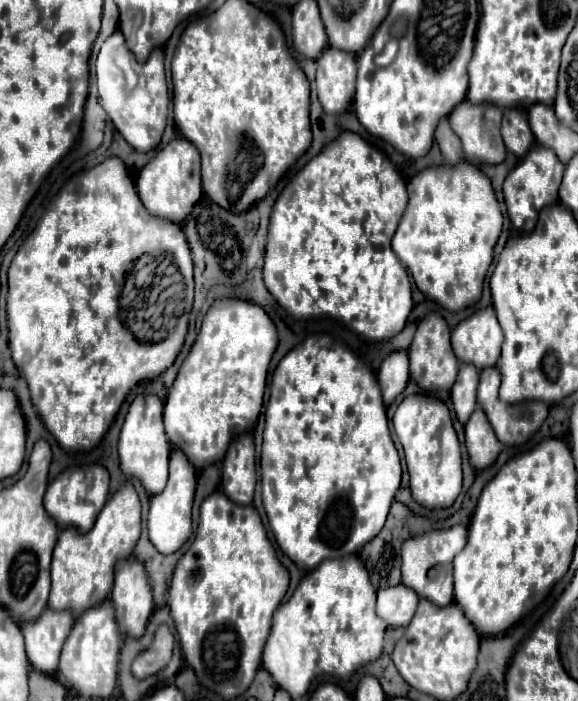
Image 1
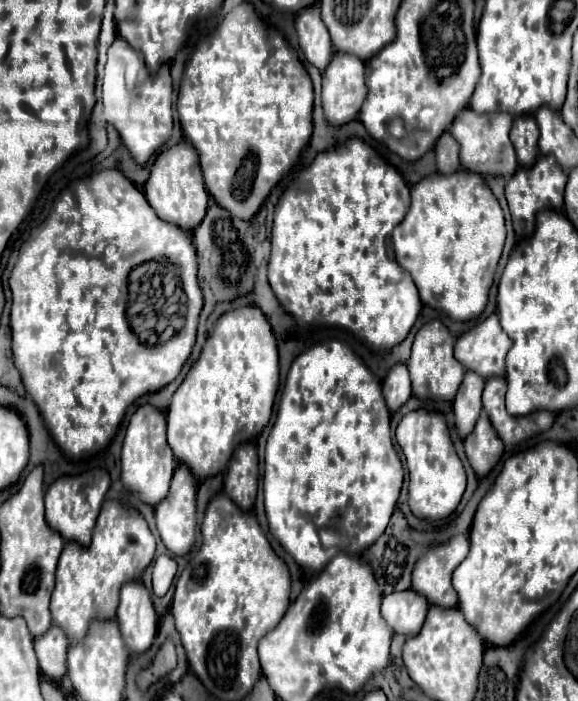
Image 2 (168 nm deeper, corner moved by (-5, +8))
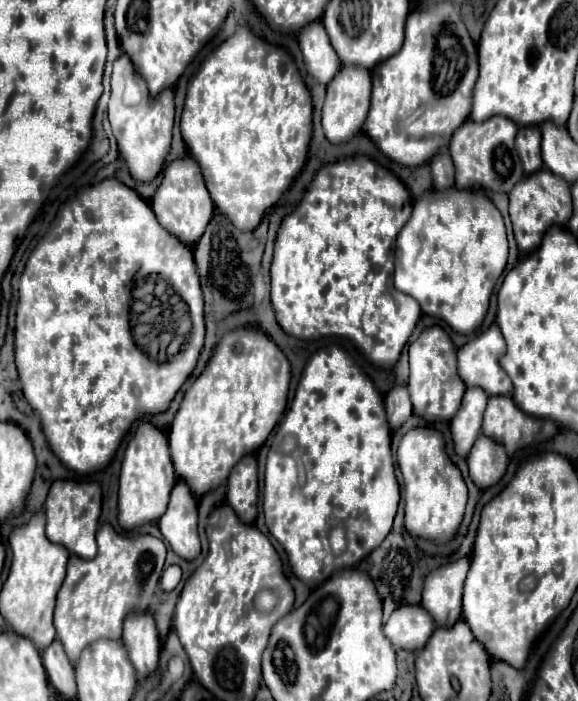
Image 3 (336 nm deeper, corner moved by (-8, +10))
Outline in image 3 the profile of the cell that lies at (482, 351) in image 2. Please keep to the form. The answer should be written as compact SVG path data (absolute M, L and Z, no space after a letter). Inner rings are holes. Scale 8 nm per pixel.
M496 324L464 344L458 350L458 376L462 382L468 388L482 388L488 396L508 396L512 392L512 380L500 368L504 348L504 336L500 336Z

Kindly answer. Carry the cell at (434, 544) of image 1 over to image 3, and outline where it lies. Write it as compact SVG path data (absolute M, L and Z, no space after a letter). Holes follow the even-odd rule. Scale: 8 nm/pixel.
M460 558L448 566L434 570L422 592L422 608L442 628L452 628L462 616L462 586L466 580L470 560Z

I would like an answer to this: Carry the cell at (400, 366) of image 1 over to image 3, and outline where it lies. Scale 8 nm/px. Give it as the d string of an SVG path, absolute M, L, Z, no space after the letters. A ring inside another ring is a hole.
M394 386L386 394L386 414L390 430L398 430L412 416L412 402L408 400L406 386Z

